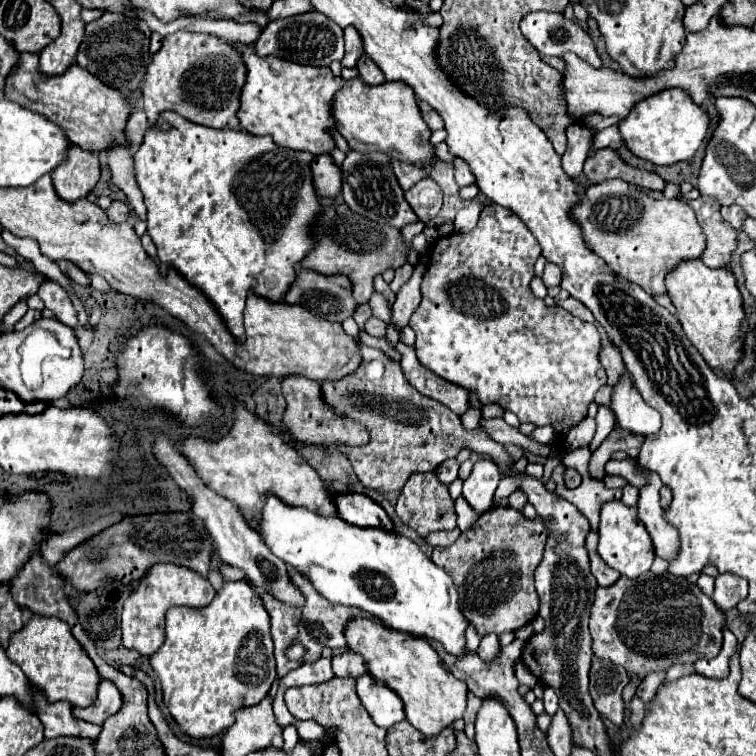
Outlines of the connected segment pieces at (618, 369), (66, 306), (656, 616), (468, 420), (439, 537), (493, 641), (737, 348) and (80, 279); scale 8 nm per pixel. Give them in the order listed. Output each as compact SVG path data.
M598 326L600 338L602 338L602 350L600 350L600 362L604 366L604 370L608 372L608 384L614 386L620 378L620 374L624 372L624 362L620 356L620 350L610 342L606 330L602 326Z
M44 278L40 288L38 288L38 296L44 302L44 306L50 308L54 312L54 316L62 324L72 326L72 328L78 324L76 310L74 310L72 302L70 302L70 296L68 296L68 292L58 282L54 282L50 278Z
M648 572L648 574L638 576L636 580L620 576L616 584L612 584L612 586L608 586L608 588L596 588L596 600L594 600L594 604L592 604L592 612L590 612L592 652L594 652L598 658L612 660L614 664L620 664L620 666L628 672L628 678L630 678L630 680L632 680L632 678L644 680L648 674L652 674L652 672L660 672L660 670L666 670L668 666L672 666L672 664L676 664L676 662L678 662L678 664L692 664L692 662L696 662L698 658L714 658L714 656L718 656L718 652L720 652L720 648L722 648L722 626L724 626L724 622L726 622L726 616L724 616L722 610L716 608L716 604L712 602L712 598L706 596L696 584L690 584L686 578L676 578L676 576L668 574L668 572L664 572L662 576L654 576L652 572Z
M470 408L466 414L462 414L462 424L468 430L476 428L480 424L480 410L478 408Z
M456 527L452 531L437 531L425 537L426 542L432 547L440 546L445 548L453 544L460 536L461 531Z
M488 634L486 638L482 638L482 642L480 642L480 646L478 646L478 656L480 656L482 660L490 662L490 660L496 658L498 650L500 650L500 646L498 646L498 636L496 636L496 634Z
M682 260L672 272L668 272L666 288L676 306L676 318L682 324L686 338L702 352L712 368L732 372L742 356L742 342L736 342L736 338L744 320L742 296L736 288L734 274L728 268L708 268L702 260Z
M58 260L58 266L60 266L60 270L72 280L72 282L76 282L76 284L82 284L82 286L88 286L90 284L90 280L88 280L88 276L84 276L84 272L78 268L78 266L74 266L72 262L66 262L66 260Z

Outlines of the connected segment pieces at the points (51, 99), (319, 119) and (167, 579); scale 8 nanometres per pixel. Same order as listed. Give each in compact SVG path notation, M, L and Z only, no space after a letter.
M22 52L18 58L18 64L14 66L14 78L10 72L10 82L14 90L15 102L30 108L36 114L46 116L48 120L54 120L62 128L62 132L68 136L72 144L78 144L84 150L106 150L112 140L120 140L120 144L126 144L124 140L124 126L130 114L126 96L122 92L116 92L114 88L108 88L96 76L90 72L84 72L78 64L72 64L64 74L60 76L44 76L38 70L38 54Z
M234 44L248 68L246 84L240 96L238 120L240 126L256 136L270 134L278 146L318 154L330 154L336 148L332 120L332 98L342 88L344 80L334 76L330 68L300 66L274 56L256 56L254 44Z
M154 564L124 602L122 612L122 644L144 656L152 656L164 644L164 614L170 606L200 608L212 602L214 588L208 578L176 564Z

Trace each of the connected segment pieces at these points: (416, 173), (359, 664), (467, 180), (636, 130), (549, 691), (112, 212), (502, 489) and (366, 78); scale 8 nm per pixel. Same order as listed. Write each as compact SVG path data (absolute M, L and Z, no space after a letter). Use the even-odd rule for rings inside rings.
M392 160L392 170L396 172L396 178L398 178L402 190L412 188L420 178L426 176L426 172L424 172L422 168L410 166L410 164L402 164L402 162L398 162L398 160Z
M344 652L332 658L332 668L336 676L352 676L358 678L362 674L366 674L366 666L364 666L364 658L356 652Z
M454 158L454 176L456 176L456 182L460 186L468 186L474 182L474 176L472 176L472 170L468 168L468 164L464 164L464 160L460 158Z
M668 88L664 92L658 92L656 96L638 102L632 108L630 116L620 122L620 134L624 138L624 144L638 158L660 166L690 160L698 152L700 144L706 140L708 128L710 116L682 88Z
M546 688L544 690L544 710L554 716L554 712L558 710L558 696L554 692L554 688Z
M114 200L112 206L106 210L108 218L114 220L114 222L124 222L128 216L130 216L130 208L126 202L120 202L120 200Z
M502 477L498 489L496 490L494 497L493 497L493 506L496 505L497 501L507 498L510 496L510 494L514 491L516 491L521 481L515 481L520 480L518 478L511 478L511 477Z
M364 54L360 60L358 60L358 70L360 70L360 80L364 82L364 84L370 84L370 86L378 86L378 84L382 84L382 82L386 82L384 80L384 74L382 74L382 70Z

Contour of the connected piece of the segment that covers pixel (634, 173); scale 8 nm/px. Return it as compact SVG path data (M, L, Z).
M614 148L596 150L586 160L584 176L592 184L604 182L608 178L620 178L620 180L626 180L630 184L636 184L636 186L642 186L642 188L650 188L650 190L662 190L664 188L664 180L656 172L640 170L640 168L634 168L634 166L626 164L620 158L618 150L614 150Z

